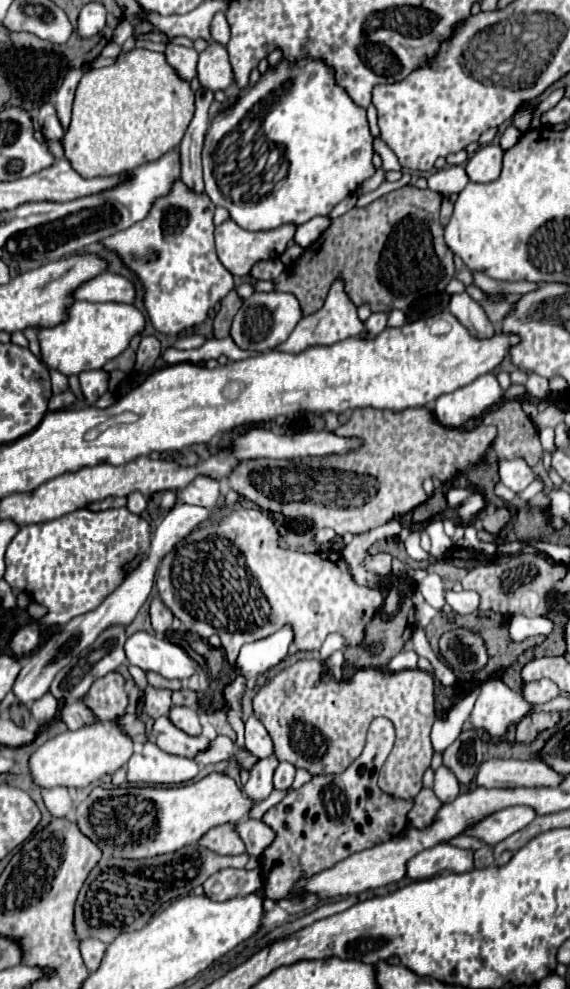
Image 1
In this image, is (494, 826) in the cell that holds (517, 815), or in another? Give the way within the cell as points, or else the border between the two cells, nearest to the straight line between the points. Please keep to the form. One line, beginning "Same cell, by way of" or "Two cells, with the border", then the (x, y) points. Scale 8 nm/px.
Same cell, by way of (496, 828)

